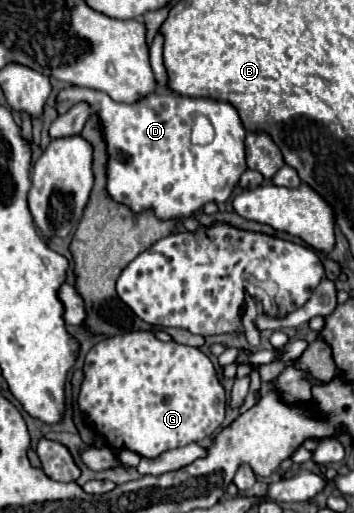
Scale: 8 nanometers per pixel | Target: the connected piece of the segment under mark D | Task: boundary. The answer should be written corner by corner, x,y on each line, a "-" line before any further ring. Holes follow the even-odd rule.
68,86
58,92
56,112
58,114
68,112
78,102
86,102
98,112
98,120
100,120
100,128
102,128
102,136
106,140
106,152
108,152
106,190
110,192
110,198
114,202
126,204
128,208
134,208
134,212
152,210
154,216
158,216
160,220
176,220
176,218
192,216
198,208
202,208
208,202
216,202
216,204
226,202
234,192
234,186
238,184
240,174
246,170
246,160
244,160
246,130
238,118
236,108
228,102
220,102
212,98
190,98
174,92
166,92
166,94
152,92
150,96
144,96
134,104
122,104
116,100
110,100
106,92
98,92
82,86
-
194,114
208,116
214,128
214,140
206,146
196,146
190,140

